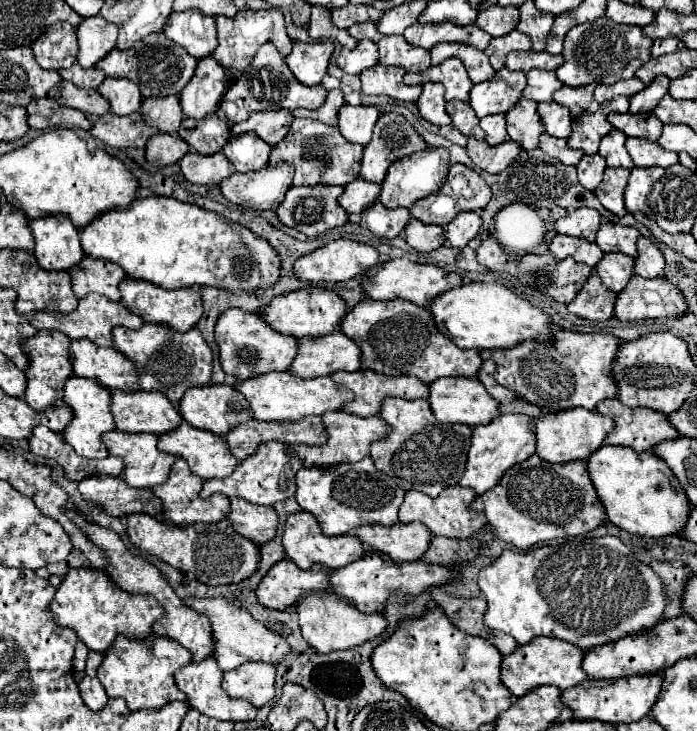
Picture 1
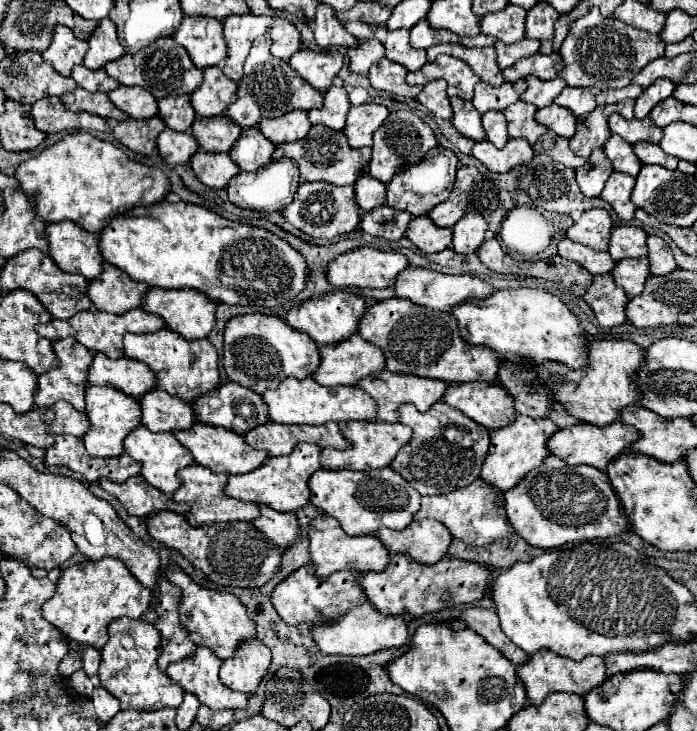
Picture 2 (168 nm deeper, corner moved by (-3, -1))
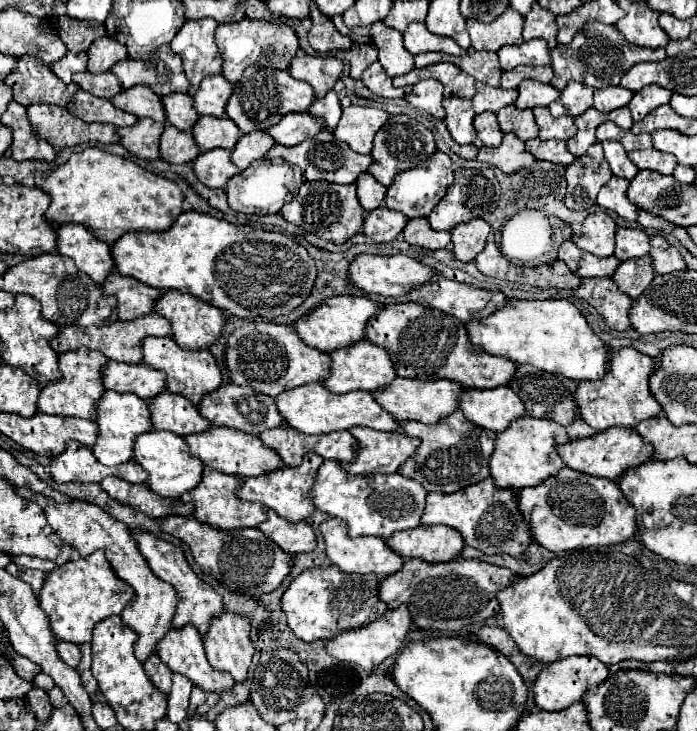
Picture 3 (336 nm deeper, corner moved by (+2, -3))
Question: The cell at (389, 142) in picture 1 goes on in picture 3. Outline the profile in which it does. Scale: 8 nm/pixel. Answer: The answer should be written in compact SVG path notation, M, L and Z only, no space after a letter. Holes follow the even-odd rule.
M397 114L391 116L375 134L375 142L373 142L373 162L369 166L369 174L381 182L383 186L389 186L395 178L395 174L403 172L403 170L411 170L415 166L419 166L421 160L429 158L435 152L435 140L429 128L425 128L423 124L419 124L415 118L405 116L405 114Z

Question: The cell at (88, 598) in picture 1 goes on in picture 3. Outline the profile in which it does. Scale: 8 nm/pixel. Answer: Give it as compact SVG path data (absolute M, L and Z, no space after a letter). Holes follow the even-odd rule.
M93 552L77 562L57 566L39 592L39 606L51 620L51 628L59 640L85 644L91 642L91 630L107 616L121 614L135 600L135 590L123 582L107 562L103 552Z

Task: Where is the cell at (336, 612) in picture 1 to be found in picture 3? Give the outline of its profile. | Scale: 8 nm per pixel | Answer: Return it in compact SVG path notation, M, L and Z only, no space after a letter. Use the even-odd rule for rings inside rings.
M399 606L395 610L387 610L385 614L381 614L377 620L373 620L371 624L367 626L361 626L361 628L353 628L353 630L345 630L341 634L337 634L335 638L327 640L327 646L325 646L325 652L331 654L333 658L337 660L343 660L343 662L351 662L351 664L359 664L361 668L375 668L377 664L381 664L385 658L389 658L391 654L395 654L403 642L405 642L405 636L411 628L411 616L409 616L409 610L405 606Z

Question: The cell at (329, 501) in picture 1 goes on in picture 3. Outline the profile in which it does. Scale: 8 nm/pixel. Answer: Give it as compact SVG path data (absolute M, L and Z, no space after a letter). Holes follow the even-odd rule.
M325 460L317 470L315 484L309 492L317 510L341 518L349 526L349 536L379 536L387 538L393 532L419 526L419 518L425 508L427 492L423 486L401 474L391 476L347 476L341 464L335 460Z

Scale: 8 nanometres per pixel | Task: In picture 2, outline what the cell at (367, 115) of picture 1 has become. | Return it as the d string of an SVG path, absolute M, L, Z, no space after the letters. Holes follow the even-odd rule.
M362 104L352 106L346 118L344 134L352 148L372 146L372 136L380 128L380 124L386 120L388 108L380 104Z

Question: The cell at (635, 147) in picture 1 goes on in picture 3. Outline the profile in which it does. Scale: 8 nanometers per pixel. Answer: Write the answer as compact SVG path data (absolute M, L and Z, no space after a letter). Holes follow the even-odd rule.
M655 148L649 150L633 150L629 152L629 158L633 164L637 164L637 168L647 168L647 170L655 170L659 174L673 174L673 168L677 164L677 160L671 154L659 152Z

